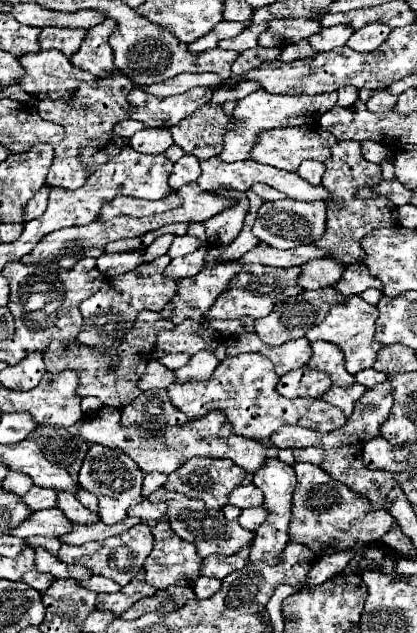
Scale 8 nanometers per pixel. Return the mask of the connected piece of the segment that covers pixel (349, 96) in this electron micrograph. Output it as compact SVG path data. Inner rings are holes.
M344 86L342 90L336 90L336 92L338 92L340 106L352 106L358 100L358 88L354 88L354 86Z

